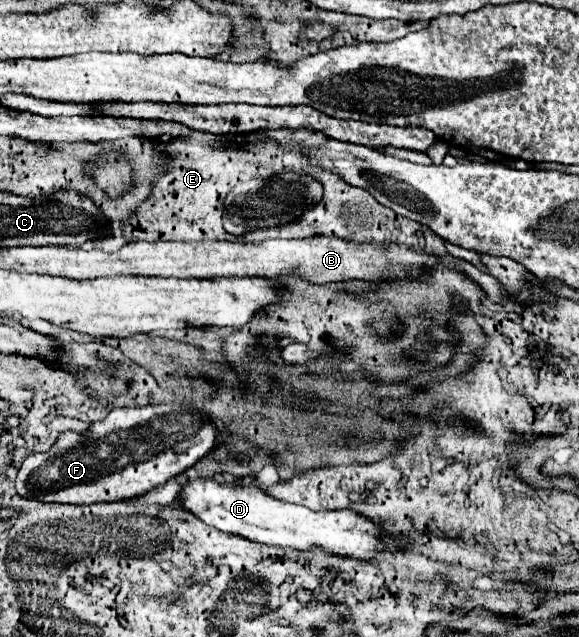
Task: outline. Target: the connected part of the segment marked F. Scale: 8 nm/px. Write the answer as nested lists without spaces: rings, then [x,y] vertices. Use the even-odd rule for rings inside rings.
[[[174,402],[148,404],[142,408],[114,408],[104,420],[92,422],[84,432],[62,432],[48,452],[30,454],[18,470],[16,492],[24,498],[58,504],[96,504],[128,500],[186,472],[208,452],[212,452],[218,440],[226,440],[226,432],[224,428],[218,428],[208,410]]]

